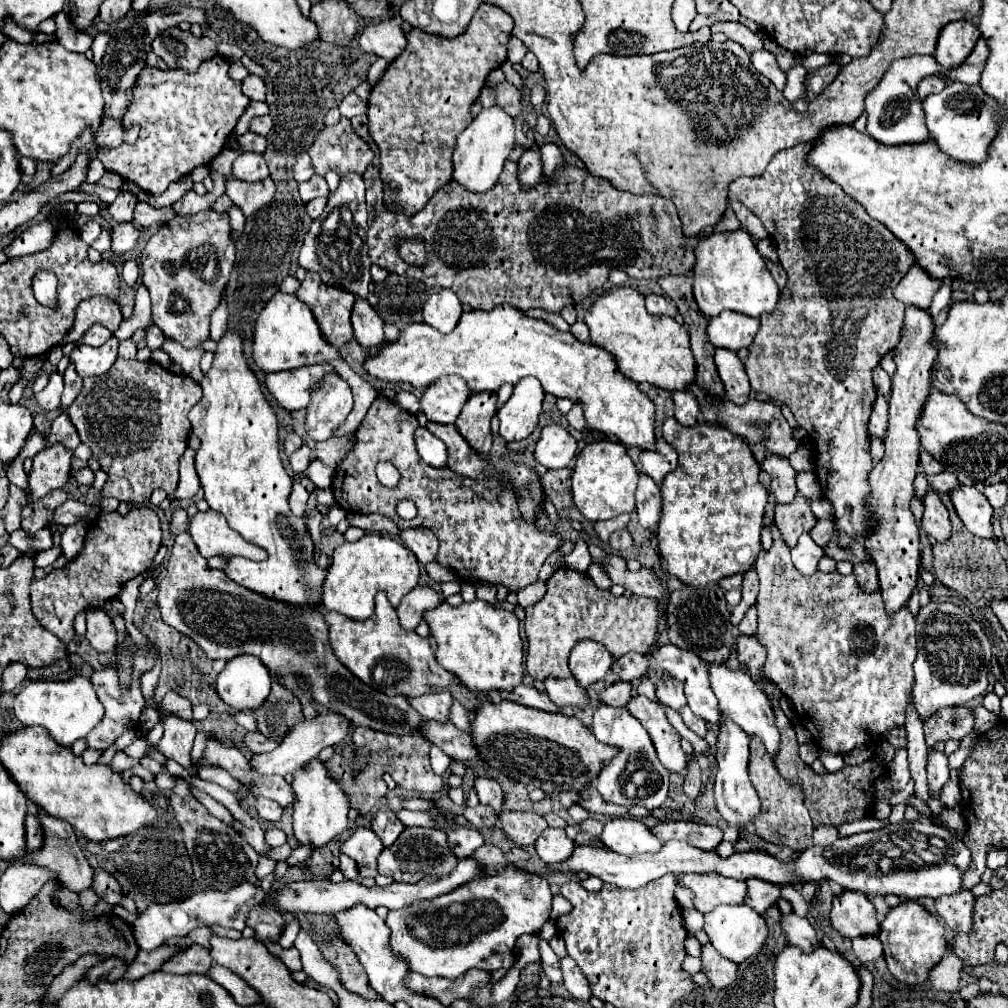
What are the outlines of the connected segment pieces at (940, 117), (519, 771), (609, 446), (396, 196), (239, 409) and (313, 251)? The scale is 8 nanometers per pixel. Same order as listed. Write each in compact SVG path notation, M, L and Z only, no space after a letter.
M947 84L947 88L939 94L929 94L923 102L925 112L925 126L929 130L931 140L941 148L941 152L949 154L961 162L983 162L987 158L987 148L991 140L997 136L997 122L995 122L995 100L987 100L983 96L979 84Z
M483 700L475 708L469 734L487 768L501 772L527 788L541 788L545 794L583 790L595 780L601 762L615 756L615 748L599 744L587 726L583 726L575 716L547 714L507 700L497 704Z
M599 440L599 442L587 444L577 456L573 476L571 476L573 504L591 522L611 520L619 514L633 512L637 480L639 480L639 472L633 460L629 458L627 448L623 448L623 444L611 442L611 440Z
M481 4L463 34L443 38L413 28L407 48L373 86L367 104L369 136L381 150L383 200L387 208L413 216L431 196L451 180L455 140L471 122L471 106L479 98L485 78L507 60L513 18L505 10Z
M227 330L217 346L215 360L211 364L211 370L201 380L203 398L195 408L189 412L191 432L201 440L201 446L195 454L195 468L201 480L201 486L205 490L205 500L209 508L221 512L231 530L241 534L247 542L263 548L267 552L267 560L263 562L251 562L241 556L227 556L227 564L223 566L223 572L229 580L245 586L247 590L253 590L261 596L287 602L289 606L309 606L317 608L323 604L323 582L325 582L325 570L315 564L315 544L311 540L311 534L307 530L307 524L303 518L297 518L289 508L289 494L293 486L293 478L285 472L281 458L279 458L279 442L277 442L277 418L273 408L269 406L265 394L261 392L261 384L255 378L255 374L249 370L241 338Z
M351 174L341 180L337 192L329 196L325 212L317 220L313 220L309 232L305 234L303 246L299 250L299 266L317 272L323 284L327 286L347 290L357 298L367 298L371 260L367 256L365 232L367 232L365 184L361 176Z

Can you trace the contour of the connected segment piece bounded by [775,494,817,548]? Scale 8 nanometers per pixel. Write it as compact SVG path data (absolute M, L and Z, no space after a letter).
M797 494L797 498L791 504L775 506L775 524L779 528L781 540L793 548L797 544L797 538L803 532L809 532L815 526L815 516L811 512L809 502Z

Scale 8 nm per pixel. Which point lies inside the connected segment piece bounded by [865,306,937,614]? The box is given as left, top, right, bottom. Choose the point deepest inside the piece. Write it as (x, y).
(893, 546)

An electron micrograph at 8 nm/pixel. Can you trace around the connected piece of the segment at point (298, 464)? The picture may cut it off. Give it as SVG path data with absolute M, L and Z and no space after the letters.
M301 446L291 458L289 458L289 466L293 468L293 472L303 472L307 466L309 466L309 456L311 456L311 450L309 446Z

